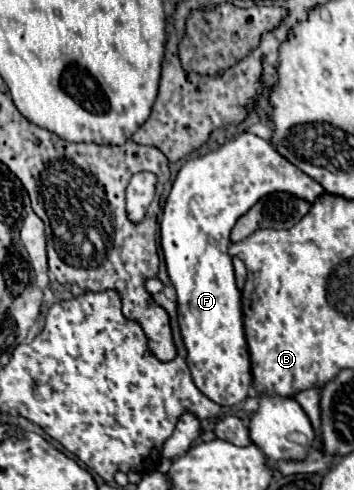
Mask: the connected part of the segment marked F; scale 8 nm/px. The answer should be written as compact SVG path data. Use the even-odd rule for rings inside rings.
M241 132L217 150L189 158L177 172L163 206L161 248L171 284L177 292L177 322L187 348L187 364L195 386L221 406L243 402L253 382L243 332L241 292L235 286L233 264L227 252L229 234L235 222L259 198L271 192L289 192L315 202L325 190L277 154L267 140L251 132Z

